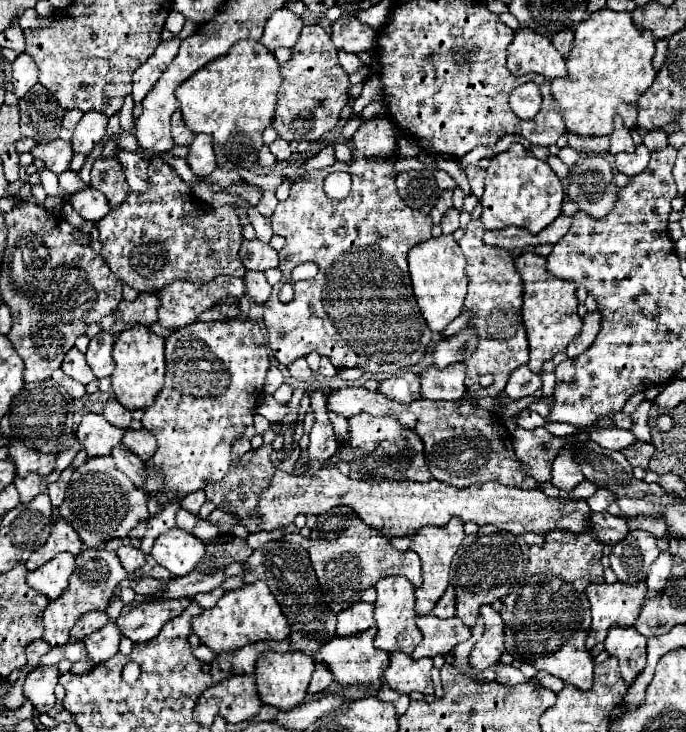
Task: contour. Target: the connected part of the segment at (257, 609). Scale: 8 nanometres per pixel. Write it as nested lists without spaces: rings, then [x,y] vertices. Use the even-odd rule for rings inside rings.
[[[257,581],[257,583],[241,587],[241,589],[225,591],[225,595],[217,601],[215,607],[211,607],[211,609],[203,611],[201,615],[197,615],[195,619],[191,619],[191,627],[193,627],[193,633],[207,647],[211,647],[217,655],[239,649],[239,647],[255,643],[255,641],[263,641],[263,639],[283,641],[291,633],[291,627],[265,581]]]

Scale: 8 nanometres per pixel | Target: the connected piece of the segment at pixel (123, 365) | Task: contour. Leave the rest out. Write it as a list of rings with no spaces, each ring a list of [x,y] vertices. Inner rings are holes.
[[[135,325],[117,337],[113,345],[115,371],[111,375],[111,381],[113,381],[113,391],[117,401],[129,411],[147,409],[159,395],[159,389],[163,387],[163,379],[165,379],[163,349],[165,349],[165,339],[151,333],[145,325]]]

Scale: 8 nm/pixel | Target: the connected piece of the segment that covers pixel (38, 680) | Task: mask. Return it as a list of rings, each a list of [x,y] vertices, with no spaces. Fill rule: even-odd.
[[[57,665],[37,667],[25,677],[23,693],[33,703],[37,713],[49,713],[55,707],[53,689],[57,685],[57,677]]]

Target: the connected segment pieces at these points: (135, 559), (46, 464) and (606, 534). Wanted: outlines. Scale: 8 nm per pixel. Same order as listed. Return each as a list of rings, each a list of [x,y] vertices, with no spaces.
[[[133,545],[119,547],[117,557],[121,559],[121,565],[125,567],[125,571],[129,571],[129,573],[135,573],[137,569],[141,569],[145,565],[145,553]]]
[[[9,443],[9,457],[15,465],[15,475],[17,477],[27,477],[31,471],[37,475],[49,475],[53,471],[55,455],[43,455],[39,451],[33,451],[25,447],[23,443]]]
[[[603,511],[603,513],[593,513],[593,515],[591,515],[591,523],[595,523],[593,535],[595,535],[597,539],[601,539],[603,543],[609,543],[609,545],[619,543],[625,535],[631,533],[625,517],[609,515],[607,511]]]

